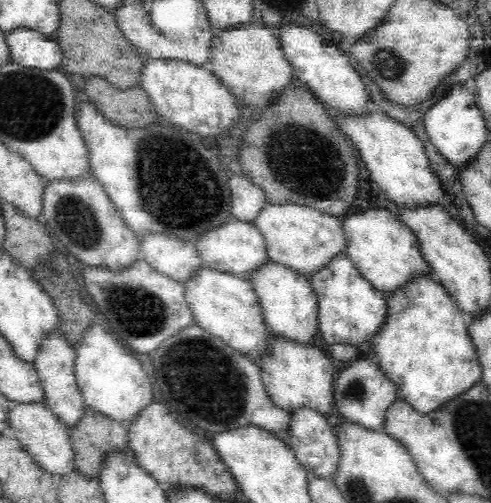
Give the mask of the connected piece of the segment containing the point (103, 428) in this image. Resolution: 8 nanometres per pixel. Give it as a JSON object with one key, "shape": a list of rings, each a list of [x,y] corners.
{"shape":[[[84,405],[82,415],[73,425],[73,428],[68,428],[68,432],[73,457],[75,457],[76,471],[83,473],[86,477],[98,478],[101,464],[103,464],[103,460],[105,460],[105,456],[109,454],[109,451],[129,449],[125,424],[109,417],[109,415],[95,411],[87,405]]]}

